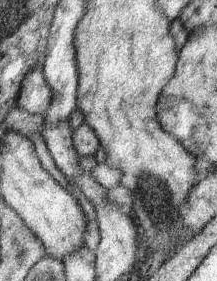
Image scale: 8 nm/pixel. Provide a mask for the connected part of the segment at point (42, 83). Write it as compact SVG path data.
M37 67L25 77L18 98L18 107L31 114L45 113L51 109L53 91L47 84L44 69Z

